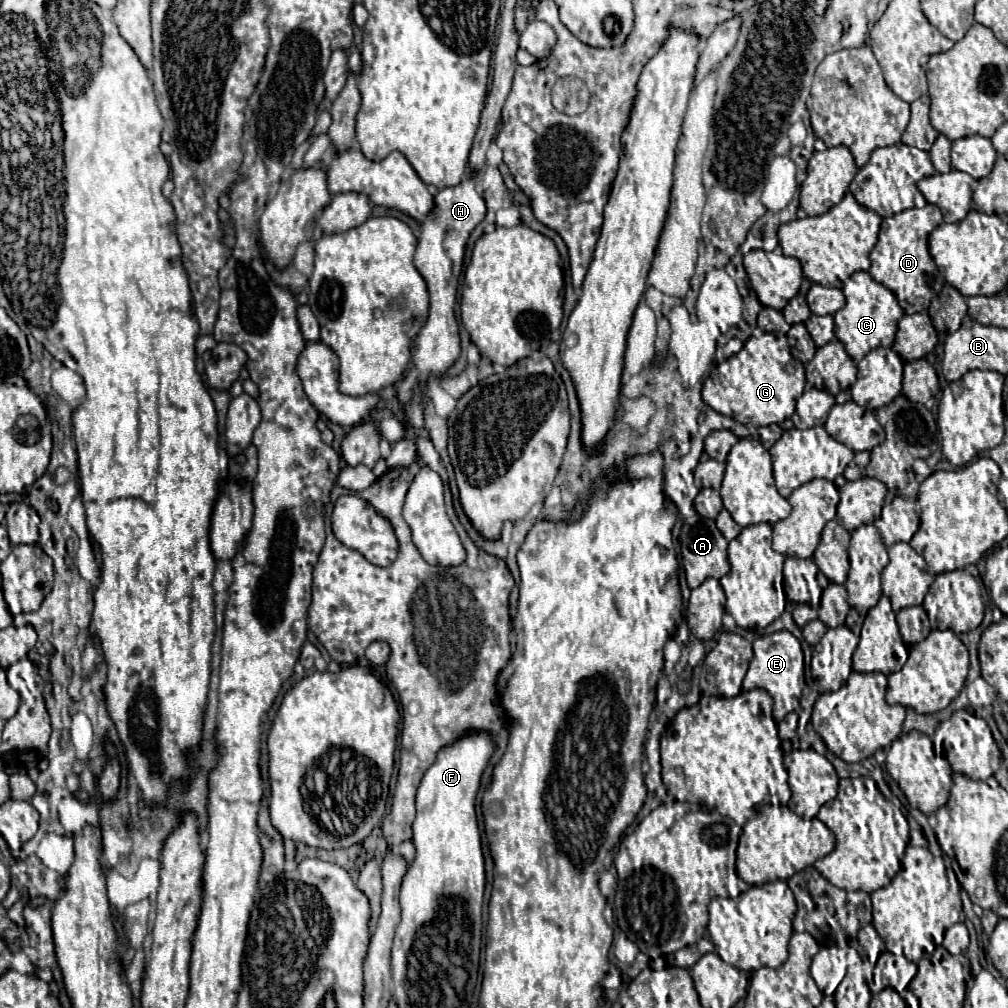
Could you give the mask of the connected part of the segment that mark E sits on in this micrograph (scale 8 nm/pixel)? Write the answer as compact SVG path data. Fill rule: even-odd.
M780 630L780 632L774 632L770 636L756 638L752 648L754 648L754 658L750 662L750 668L748 668L748 674L744 678L742 688L744 690L752 690L752 688L766 690L770 694L772 702L774 702L772 704L774 720L780 722L780 720L784 720L786 714L790 714L798 708L798 702L800 702L800 696L802 696L804 656L802 656L800 642L788 630Z

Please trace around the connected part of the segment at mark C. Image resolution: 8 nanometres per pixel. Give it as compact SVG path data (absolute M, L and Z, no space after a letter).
M854 272L844 282L842 292L846 296L846 306L834 314L834 324L836 324L834 334L844 344L852 360L860 362L866 356L866 352L878 346L890 348L896 336L898 320L904 316L904 310L900 308L896 296L880 282L876 282L868 272Z

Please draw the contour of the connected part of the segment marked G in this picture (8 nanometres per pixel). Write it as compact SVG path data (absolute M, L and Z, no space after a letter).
M755 328L738 354L718 362L702 386L702 400L728 418L752 426L782 424L794 414L796 400L804 393L804 364L792 354L786 335Z

